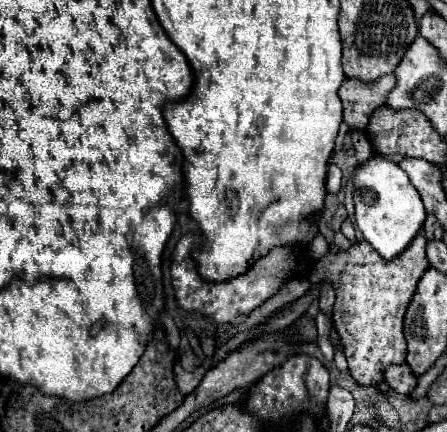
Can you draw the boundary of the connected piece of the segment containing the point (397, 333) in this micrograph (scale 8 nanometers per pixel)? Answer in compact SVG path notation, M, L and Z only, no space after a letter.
M421 232L407 252L385 262L363 240L345 252L327 252L315 266L313 276L327 276L335 286L337 300L333 308L333 324L341 336L351 376L361 386L377 388L383 382L383 368L405 364L407 340L403 336L403 316L411 304L419 278L429 268L425 244L427 240Z

